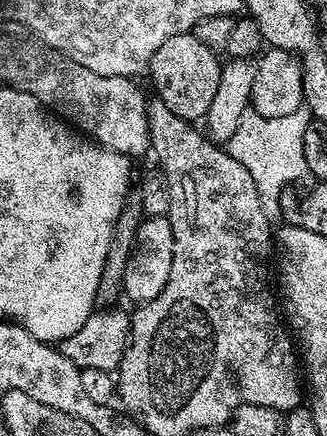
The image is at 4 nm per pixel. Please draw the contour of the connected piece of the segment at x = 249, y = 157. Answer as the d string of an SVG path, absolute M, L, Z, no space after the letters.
M247 111L238 122L238 130L226 141L226 150L254 178L254 186L258 186L258 198L262 202L262 210L270 218L281 215L280 196L295 180L309 175L306 158L302 150L303 129L306 116L303 111L286 114L286 118L262 118L257 112Z

